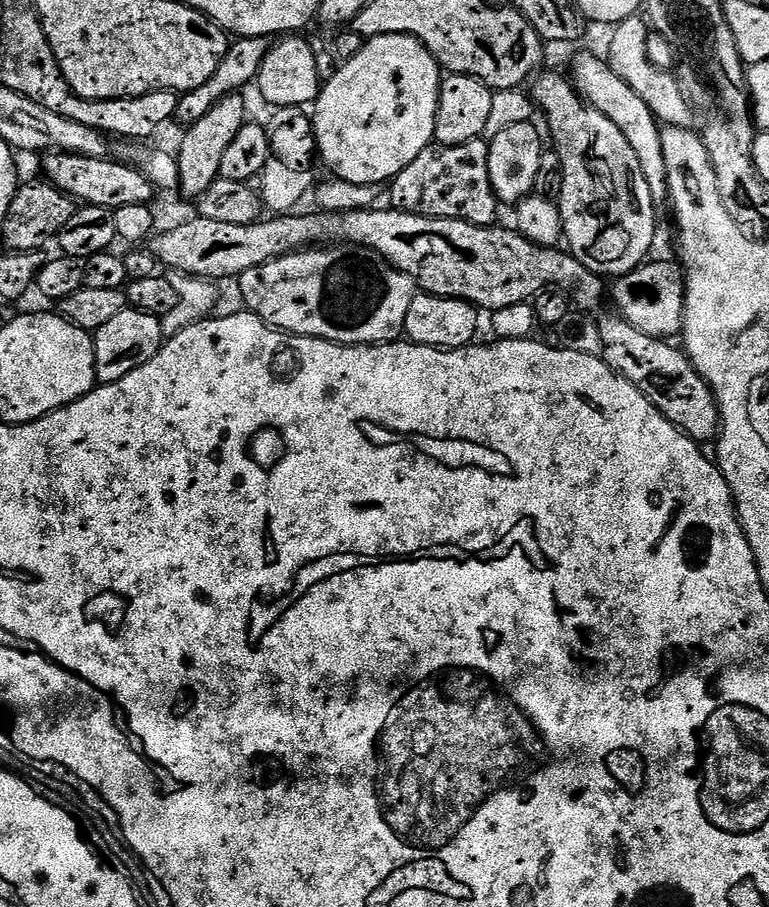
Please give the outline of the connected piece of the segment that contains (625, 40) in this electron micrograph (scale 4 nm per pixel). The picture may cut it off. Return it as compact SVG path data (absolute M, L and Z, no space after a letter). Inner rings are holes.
M637 14L615 25L611 32L612 41L608 44L606 61L613 68L614 74L630 86L634 94L642 98L661 125L687 129L691 120L693 123L694 113L688 105L688 99L682 94L680 83L671 71L654 66L654 62L650 62L648 57L646 42L650 35L649 21L643 15Z

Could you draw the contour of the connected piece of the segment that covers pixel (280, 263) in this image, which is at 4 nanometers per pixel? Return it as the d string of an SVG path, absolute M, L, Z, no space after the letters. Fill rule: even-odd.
M317 246L307 250L292 252L277 260L266 262L262 266L254 266L238 277L240 296L244 299L243 307L257 316L269 328L278 332L290 332L294 336L312 336L316 340L330 340L334 344L390 344L404 336L406 313L410 310L410 302L418 295L418 289L409 276L402 274L393 264L387 264L377 252L359 246Z

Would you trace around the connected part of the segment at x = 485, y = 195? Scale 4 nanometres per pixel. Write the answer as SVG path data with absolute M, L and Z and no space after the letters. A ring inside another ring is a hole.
M483 138L471 140L462 146L429 144L422 154L418 154L418 158L414 158L414 162L410 162L410 166L406 166L406 170L391 180L391 207L397 212L439 220L461 220L483 228L493 227L502 205L496 199L494 186L490 182L488 145L489 141Z

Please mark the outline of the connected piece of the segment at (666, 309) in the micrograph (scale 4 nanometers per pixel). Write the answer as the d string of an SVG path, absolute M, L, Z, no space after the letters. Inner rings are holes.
M654 260L613 279L610 284L610 304L612 300L616 307L613 308L615 315L634 326L634 330L642 330L642 334L652 336L655 340L668 340L679 337L684 327L684 278L675 263L672 265L664 260Z

